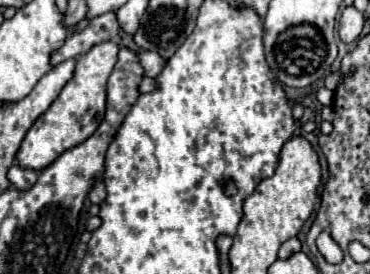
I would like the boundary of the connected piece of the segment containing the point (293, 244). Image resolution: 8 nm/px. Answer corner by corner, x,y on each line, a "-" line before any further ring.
295,236
295,238
289,238
289,240
285,240
285,242
281,244
279,256
281,256
281,258
289,258
289,254
295,254
297,250
301,250
301,242
299,242
297,236

